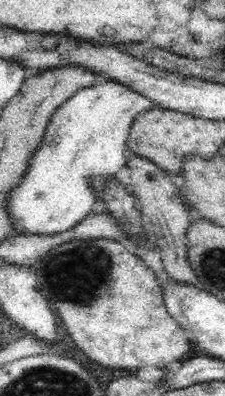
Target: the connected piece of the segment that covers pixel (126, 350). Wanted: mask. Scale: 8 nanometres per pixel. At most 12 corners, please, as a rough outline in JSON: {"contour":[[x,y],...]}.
{"contour":[[71,240],[35,272],[93,363],[194,353],[123,243]]}

